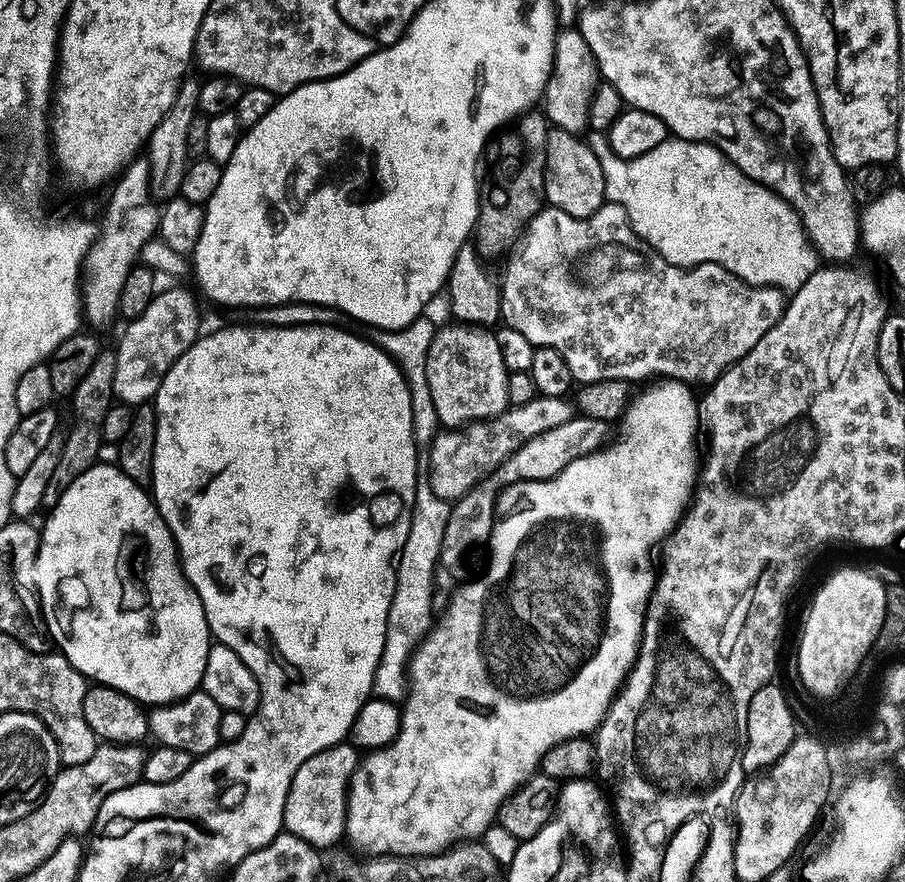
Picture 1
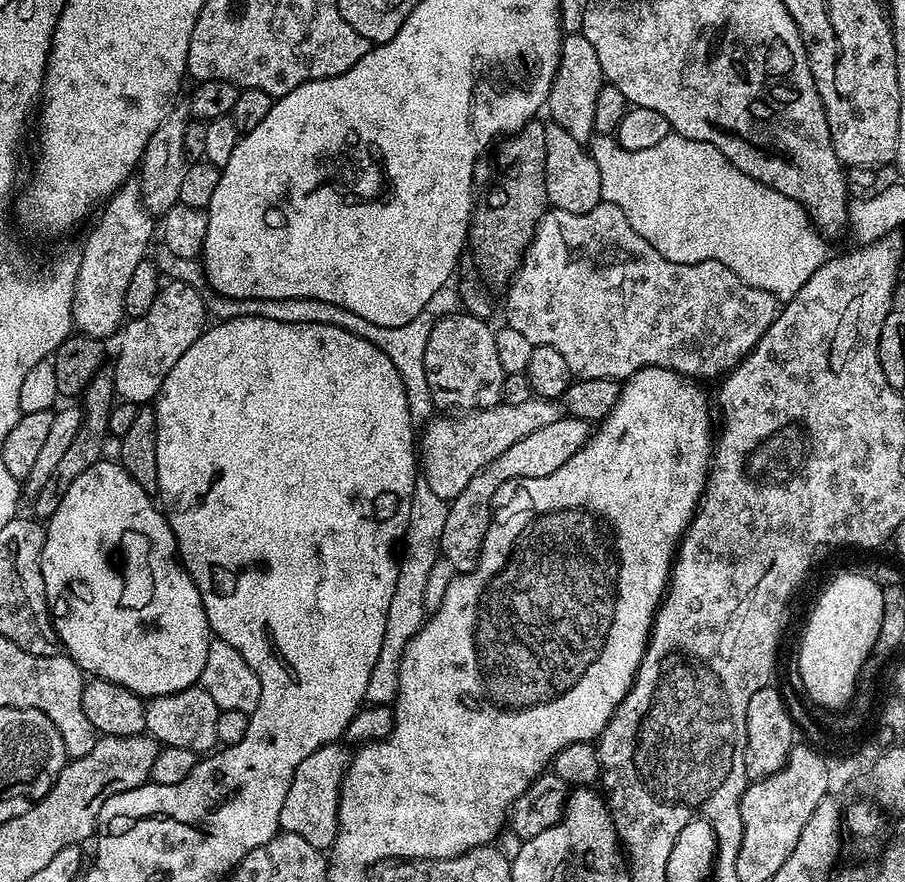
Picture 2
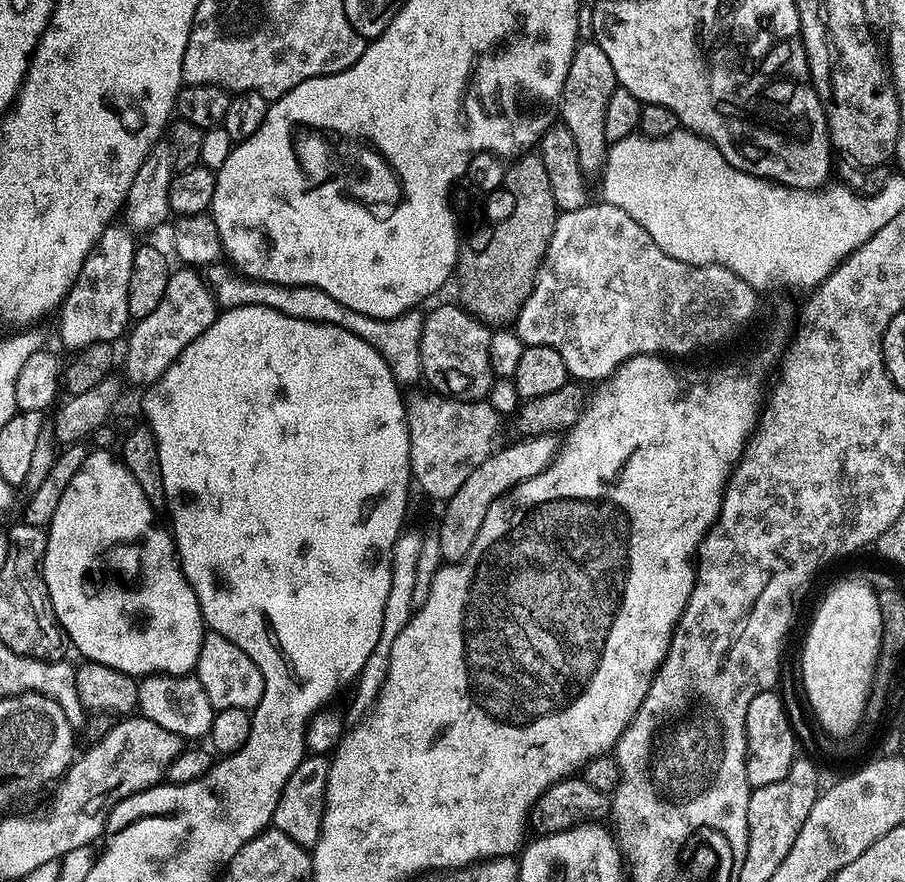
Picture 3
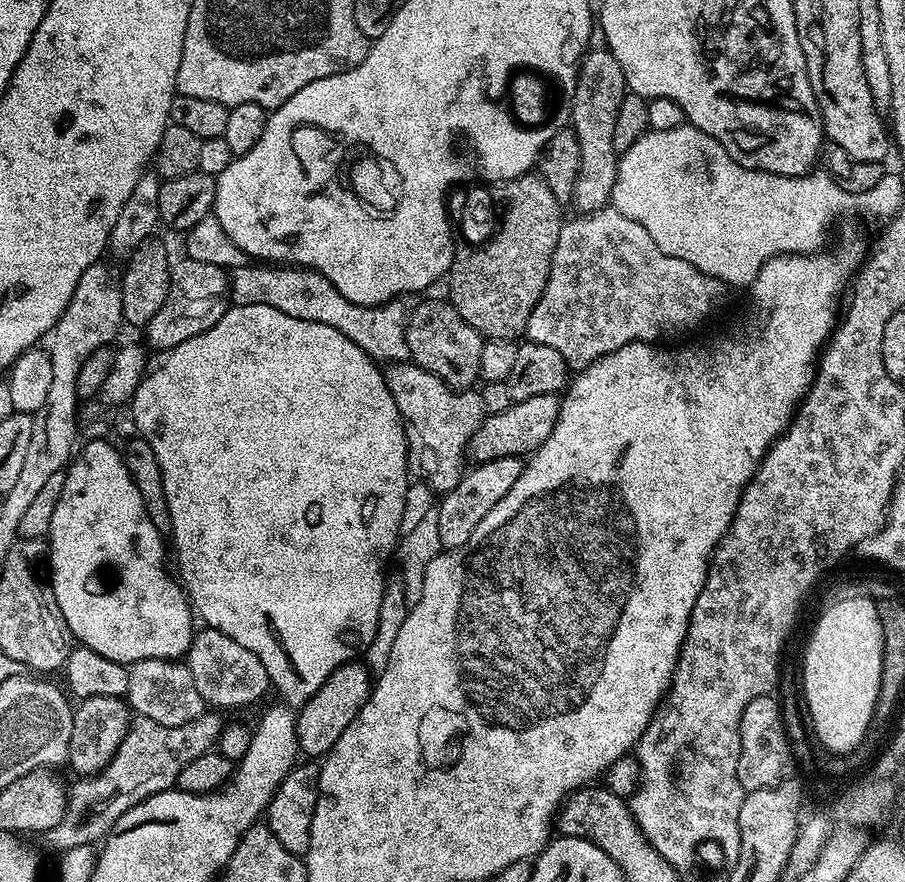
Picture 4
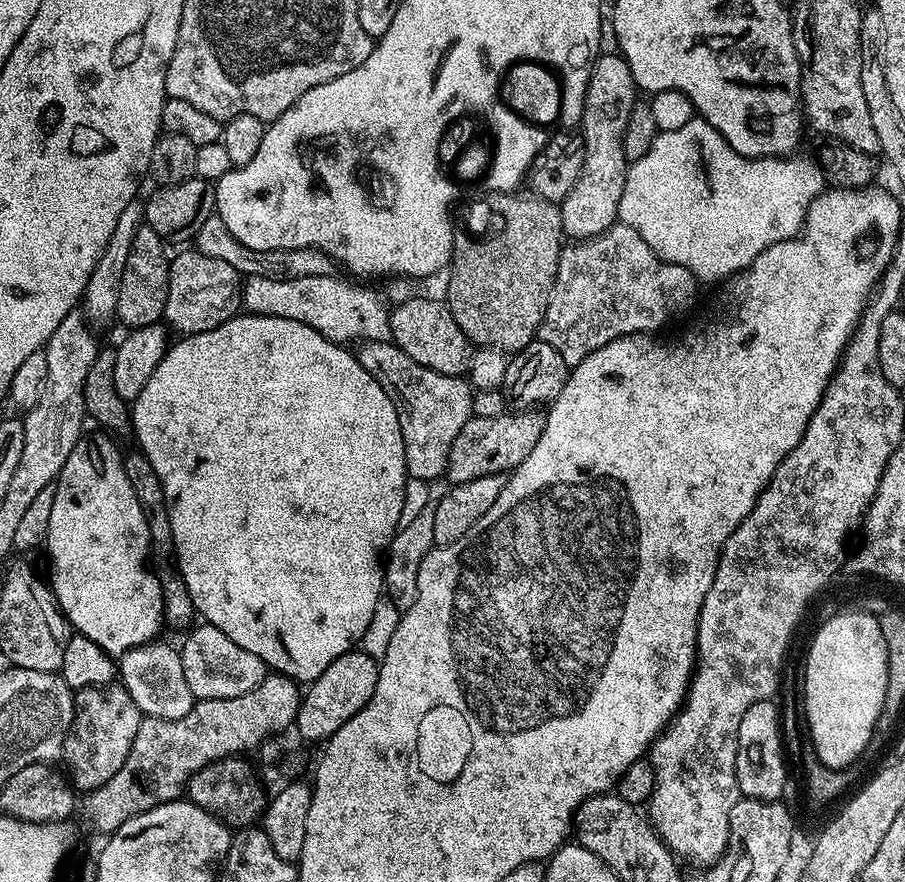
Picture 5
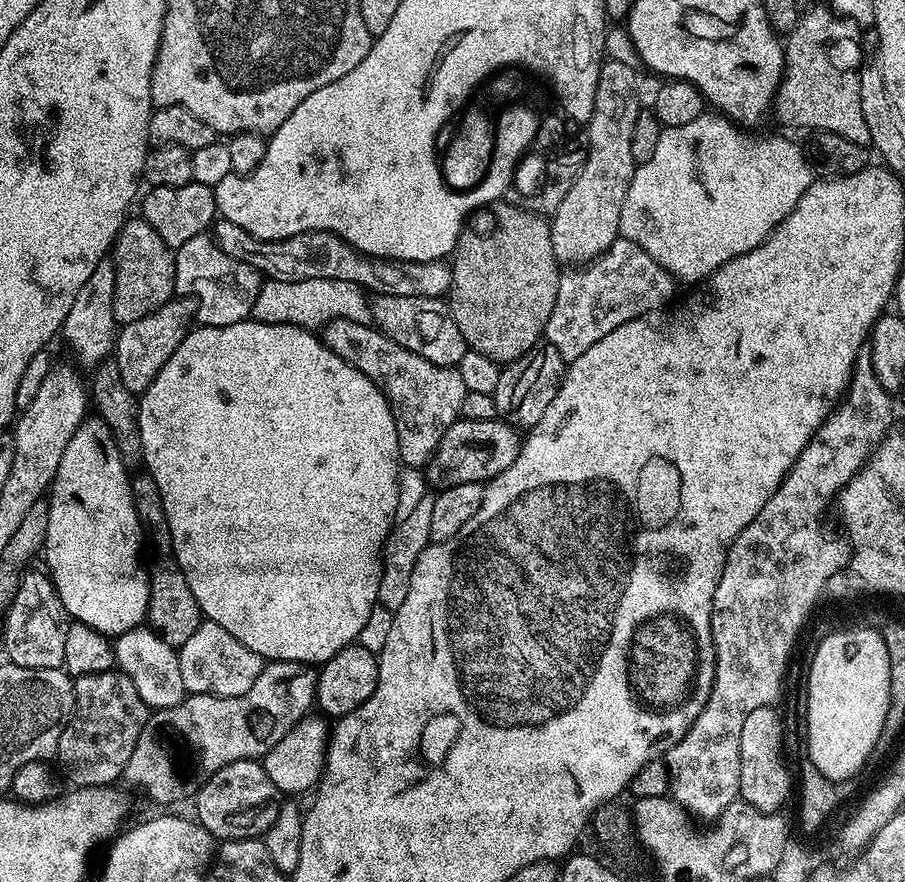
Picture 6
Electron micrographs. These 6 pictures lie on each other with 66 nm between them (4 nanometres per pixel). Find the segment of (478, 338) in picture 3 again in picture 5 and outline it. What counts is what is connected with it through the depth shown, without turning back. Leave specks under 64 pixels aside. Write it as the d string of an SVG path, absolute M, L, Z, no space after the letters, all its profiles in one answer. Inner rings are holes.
M404 300L391 309L392 334L391 343L396 344L414 362L426 366L430 370L438 370L438 374L464 376L468 370L470 342L466 334L462 334L462 326L454 322L447 303L440 300Z

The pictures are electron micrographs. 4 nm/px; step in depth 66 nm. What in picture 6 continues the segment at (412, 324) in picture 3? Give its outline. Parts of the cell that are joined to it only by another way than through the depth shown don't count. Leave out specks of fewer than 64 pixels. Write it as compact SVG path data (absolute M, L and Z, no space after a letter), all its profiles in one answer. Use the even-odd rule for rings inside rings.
M306 278L302 282L265 279L258 290L254 316L267 324L297 324L299 328L320 330L332 320L369 323L372 305L369 293L354 282L334 278Z

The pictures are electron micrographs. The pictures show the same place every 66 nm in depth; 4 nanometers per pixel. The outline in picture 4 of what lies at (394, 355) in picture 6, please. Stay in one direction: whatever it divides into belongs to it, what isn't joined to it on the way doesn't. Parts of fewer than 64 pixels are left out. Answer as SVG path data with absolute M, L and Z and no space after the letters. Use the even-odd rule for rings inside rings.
M392 362L383 369L384 381L398 406L400 420L404 424L404 437L408 443L408 470L417 481L428 484L436 494L454 490L466 471L468 440L478 430L486 415L484 403L476 390L451 388L442 378L430 374L411 362Z

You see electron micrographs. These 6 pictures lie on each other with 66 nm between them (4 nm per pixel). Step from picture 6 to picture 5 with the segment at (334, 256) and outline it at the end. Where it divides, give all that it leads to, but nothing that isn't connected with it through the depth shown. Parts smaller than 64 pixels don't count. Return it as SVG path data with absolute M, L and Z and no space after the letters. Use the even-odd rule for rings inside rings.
M215 214L210 218L206 218L202 230L198 230L198 234L194 238L194 244L202 254L227 262L228 265L234 266L236 272L243 274L245 277L281 276L282 278L304 278L306 276L331 276L334 272L332 257L326 255L320 248L270 250L269 252L250 250L250 246L238 242L238 238L234 238L234 234L230 234L230 230L226 230L226 222L222 222L222 218Z

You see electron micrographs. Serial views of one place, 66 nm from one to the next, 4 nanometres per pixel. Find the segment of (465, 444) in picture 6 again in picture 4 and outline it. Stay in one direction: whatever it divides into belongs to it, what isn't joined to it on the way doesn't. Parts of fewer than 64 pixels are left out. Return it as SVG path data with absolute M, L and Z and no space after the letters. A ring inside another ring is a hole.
M551 392L534 398L517 400L506 410L502 410L502 414L485 415L478 430L474 430L474 434L468 440L467 455L471 459L473 456L476 464L485 464L507 456L524 458L537 452L542 446L542 442L546 442L546 438L550 438L550 434L558 422L560 401L561 397L557 393Z

